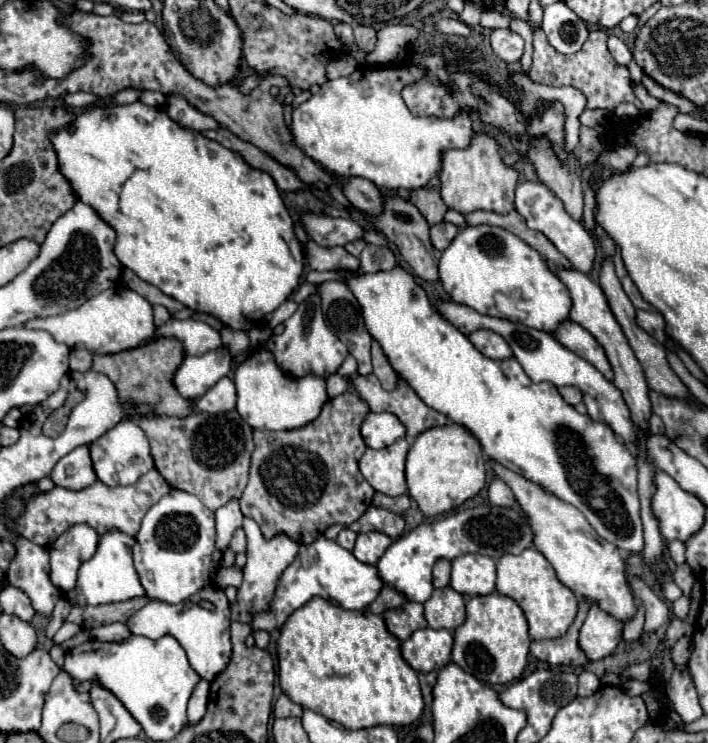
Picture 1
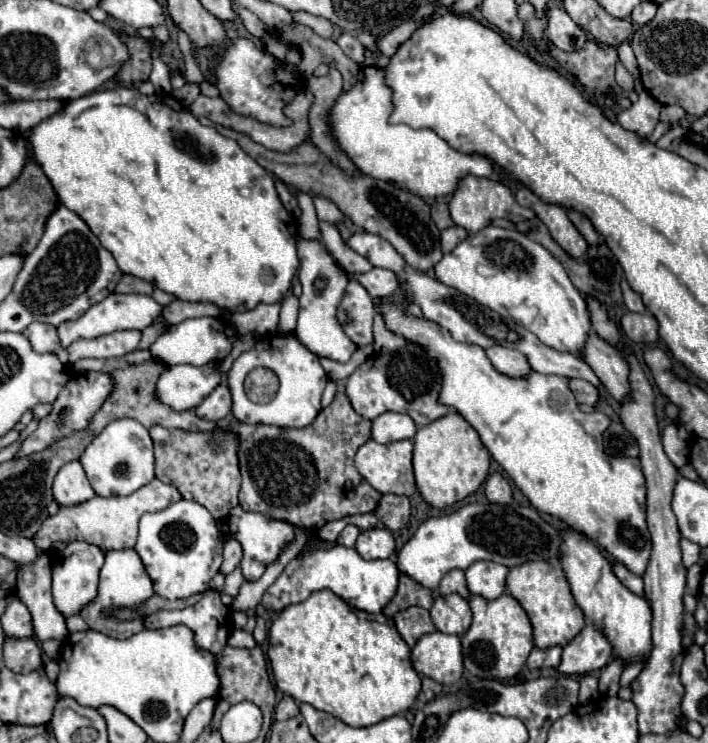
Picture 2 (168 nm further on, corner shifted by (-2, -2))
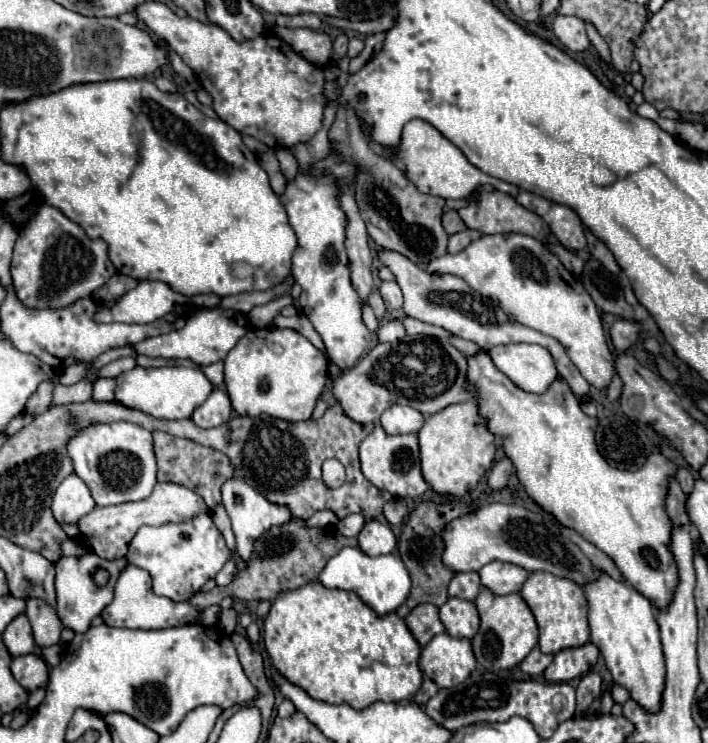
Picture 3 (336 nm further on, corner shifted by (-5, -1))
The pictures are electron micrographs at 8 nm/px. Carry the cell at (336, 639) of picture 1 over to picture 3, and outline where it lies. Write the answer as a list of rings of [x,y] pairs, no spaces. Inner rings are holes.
[[[320,581],[278,593],[264,621],[264,645],[278,673],[302,687],[312,699],[334,705],[348,703],[354,709],[364,709],[376,701],[404,701],[412,699],[422,683],[422,671],[418,667],[422,649],[404,619],[396,613],[378,615],[354,591],[326,589]]]

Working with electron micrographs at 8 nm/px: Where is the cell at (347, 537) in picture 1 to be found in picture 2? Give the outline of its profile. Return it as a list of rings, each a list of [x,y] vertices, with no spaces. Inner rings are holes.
[[[345,526],[345,530],[343,530],[341,536],[337,538],[337,542],[339,542],[341,546],[353,548],[353,546],[355,546],[355,540],[357,540],[357,536],[359,536],[359,532],[361,532],[361,530],[357,530],[355,526]]]

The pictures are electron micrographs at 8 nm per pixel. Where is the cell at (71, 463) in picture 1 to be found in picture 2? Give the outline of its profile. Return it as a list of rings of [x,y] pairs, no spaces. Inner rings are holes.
[[[73,460],[65,464],[53,482],[53,496],[59,502],[59,506],[73,506],[81,504],[95,496],[95,490],[91,488],[85,470],[79,460]]]

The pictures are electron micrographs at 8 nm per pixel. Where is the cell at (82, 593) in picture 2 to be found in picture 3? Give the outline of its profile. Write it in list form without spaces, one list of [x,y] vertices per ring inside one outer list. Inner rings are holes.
[[[88,553],[88,555],[82,555],[82,557],[62,557],[58,563],[56,563],[56,593],[58,593],[58,617],[62,621],[64,627],[72,629],[74,633],[86,633],[92,619],[98,617],[102,613],[102,609],[106,605],[112,603],[114,599],[114,585],[122,573],[122,569],[128,565],[128,561],[124,563],[122,561],[108,561],[108,559],[100,559],[96,557],[96,553]],[[96,567],[104,567],[110,571],[110,581],[104,589],[96,587],[94,581],[92,581],[92,571]]]

